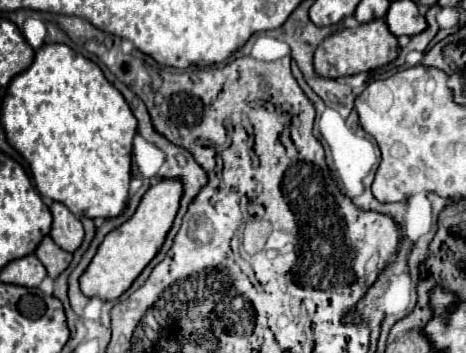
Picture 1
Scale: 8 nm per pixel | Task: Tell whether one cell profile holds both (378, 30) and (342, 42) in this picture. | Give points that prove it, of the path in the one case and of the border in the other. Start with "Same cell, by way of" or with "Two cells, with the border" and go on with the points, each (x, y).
Same cell, by way of (363, 32)

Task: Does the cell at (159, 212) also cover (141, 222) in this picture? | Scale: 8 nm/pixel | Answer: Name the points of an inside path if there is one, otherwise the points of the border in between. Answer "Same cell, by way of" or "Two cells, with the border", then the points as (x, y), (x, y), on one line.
Same cell, by way of (150, 215)

